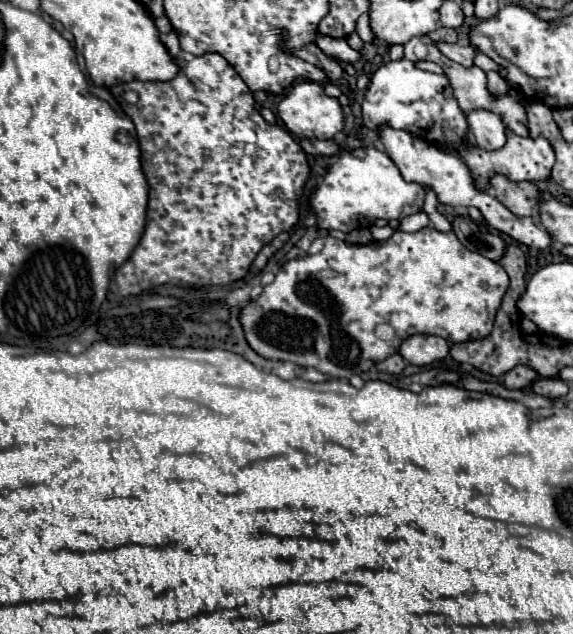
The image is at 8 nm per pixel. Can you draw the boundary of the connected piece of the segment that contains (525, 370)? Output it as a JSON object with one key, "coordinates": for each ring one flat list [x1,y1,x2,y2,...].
{"coordinates":[[516,366,510,372,504,374,504,386,510,390,524,390,528,388,534,380,538,378,538,374,528,368,528,366]]}

